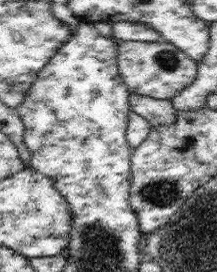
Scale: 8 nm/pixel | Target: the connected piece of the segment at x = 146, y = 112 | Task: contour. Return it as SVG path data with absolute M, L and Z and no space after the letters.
M132 92L129 98L129 107L132 112L146 118L151 130L154 130L156 126L170 126L178 118L178 111L173 107L171 99L140 96Z

